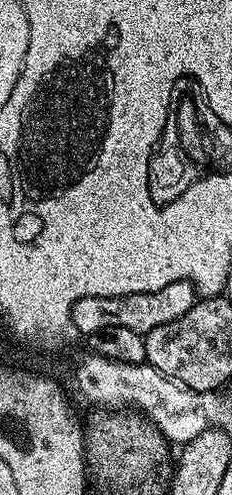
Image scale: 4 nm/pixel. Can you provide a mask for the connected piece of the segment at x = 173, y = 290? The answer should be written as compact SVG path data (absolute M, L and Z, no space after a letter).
M187 279L174 281L157 291L123 295L122 297L82 297L72 307L72 326L84 337L94 334L98 329L110 325L122 325L125 329L134 329L134 333L147 335L150 329L166 325L166 321L178 321L198 301L195 287Z

